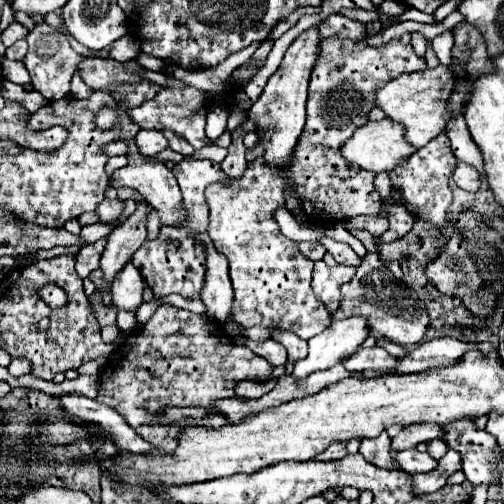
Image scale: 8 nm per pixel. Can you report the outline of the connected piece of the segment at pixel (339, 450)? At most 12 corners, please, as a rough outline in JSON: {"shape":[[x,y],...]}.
{"shape":[[331,444],[325,452],[315,458],[341,460],[345,452],[345,444]]}

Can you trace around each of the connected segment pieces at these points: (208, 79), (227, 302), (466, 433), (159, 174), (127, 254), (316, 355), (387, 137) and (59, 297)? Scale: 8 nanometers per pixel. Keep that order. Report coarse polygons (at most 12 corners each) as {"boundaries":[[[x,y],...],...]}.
{"boundaries":[[[261,42],[239,54],[227,56],[215,68],[167,72],[197,90],[217,96],[225,92],[227,80],[247,62]],[[207,232],[195,238],[207,250],[201,300],[207,314],[225,322],[231,316],[233,288],[229,262]],[[475,420],[443,426],[445,444],[463,456],[467,480],[497,478],[497,442]],[[127,140],[129,164],[109,180],[137,190],[161,226],[187,220],[183,196],[165,164],[147,162]],[[151,206],[137,210],[109,236],[101,256],[107,282],[131,260],[147,238]],[[367,318],[333,320],[309,340],[295,378],[349,358],[371,334]],[[367,122],[343,146],[343,158],[389,172],[417,148],[403,124]],[[55,284],[41,290],[41,298],[53,310],[65,306],[65,292]]]}

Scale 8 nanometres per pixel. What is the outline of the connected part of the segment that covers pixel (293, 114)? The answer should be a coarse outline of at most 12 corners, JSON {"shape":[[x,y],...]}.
{"shape":[[319,26],[299,34],[249,108],[247,160],[285,166],[305,124]]}

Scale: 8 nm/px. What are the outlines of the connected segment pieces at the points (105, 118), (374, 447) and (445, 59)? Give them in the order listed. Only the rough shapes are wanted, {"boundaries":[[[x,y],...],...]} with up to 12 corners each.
{"boundaries":[[[101,110],[97,126],[107,130],[115,126],[117,118],[113,110]],[[391,438],[361,440],[359,452],[367,462],[381,468],[395,468]],[[452,31],[431,42],[441,66],[452,63]]]}

